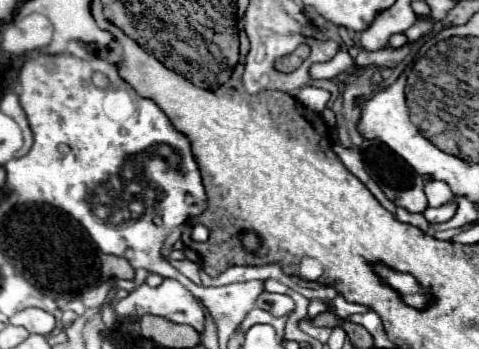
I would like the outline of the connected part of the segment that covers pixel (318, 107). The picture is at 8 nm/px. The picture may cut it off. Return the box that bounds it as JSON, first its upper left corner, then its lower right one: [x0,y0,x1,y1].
[296,86,330,112]

